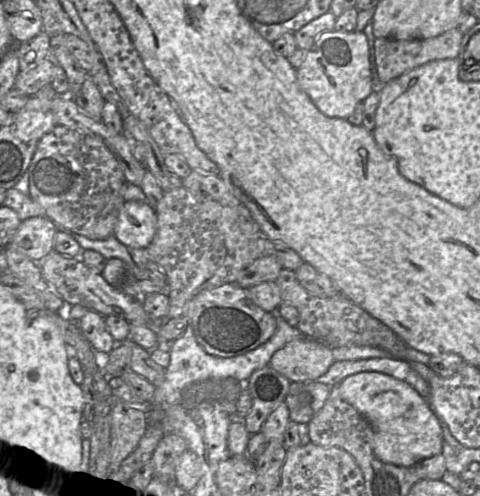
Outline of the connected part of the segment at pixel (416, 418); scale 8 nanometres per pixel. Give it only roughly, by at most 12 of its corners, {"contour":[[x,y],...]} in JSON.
{"contour":[[343,379],[342,400],[370,423],[380,461],[441,453],[442,423],[405,381]]}

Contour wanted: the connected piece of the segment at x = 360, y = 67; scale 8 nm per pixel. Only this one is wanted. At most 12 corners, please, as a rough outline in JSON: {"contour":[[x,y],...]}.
{"contour":[[363,31],[322,33],[297,81],[328,117],[373,91]]}

